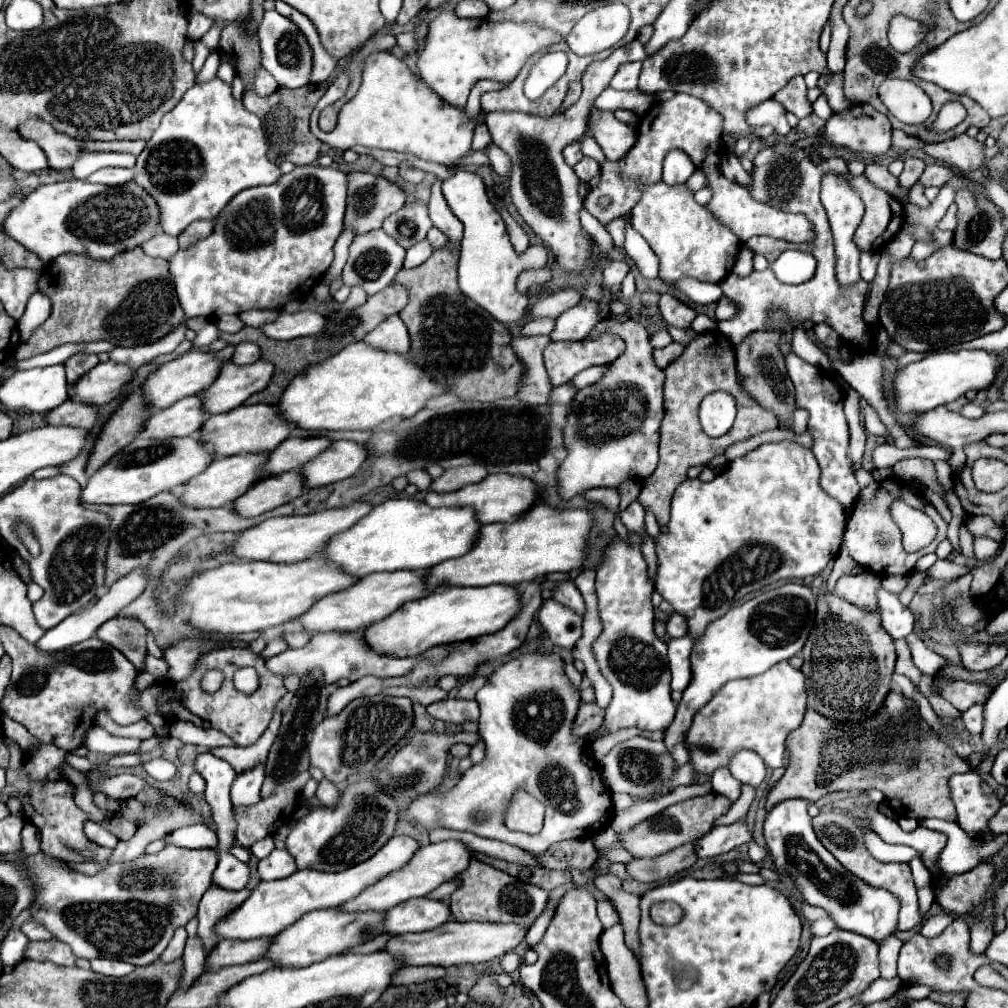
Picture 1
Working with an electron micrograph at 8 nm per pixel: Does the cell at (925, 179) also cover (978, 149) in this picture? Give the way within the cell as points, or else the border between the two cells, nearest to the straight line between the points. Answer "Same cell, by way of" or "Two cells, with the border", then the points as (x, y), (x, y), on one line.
Two cells, with the border (934, 162), (939, 162), (943, 165), (947, 165), (947, 167), (951, 167), (951, 169), (953, 169), (954, 172), (956, 172), (957, 174)

